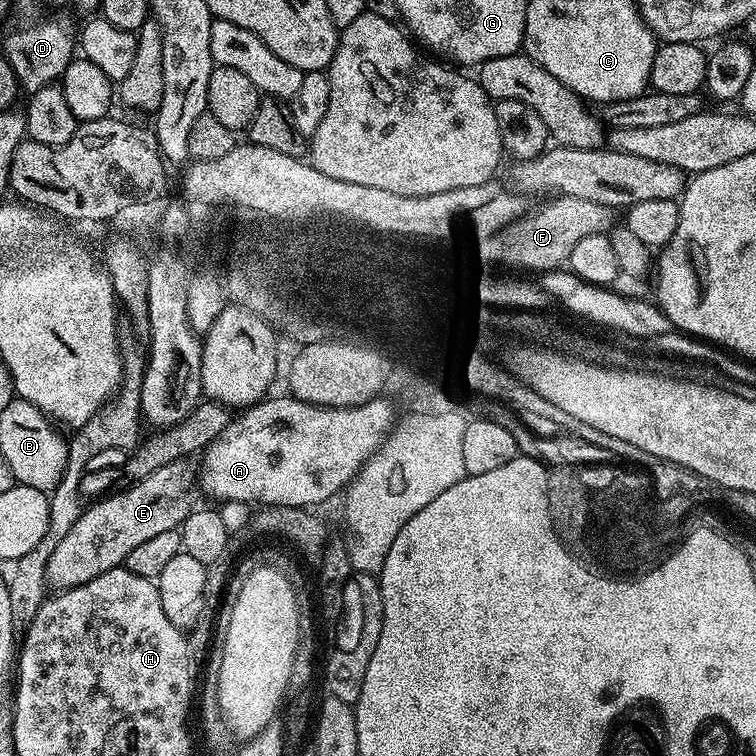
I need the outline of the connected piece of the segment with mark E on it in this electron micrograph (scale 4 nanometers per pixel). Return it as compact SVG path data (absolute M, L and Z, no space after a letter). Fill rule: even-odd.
M188 458L169 462L123 490L89 503L66 538L55 547L46 566L47 583L53 589L63 590L90 582L112 568L121 567L127 555L142 542L179 529L197 503L198 468L191 462Z

